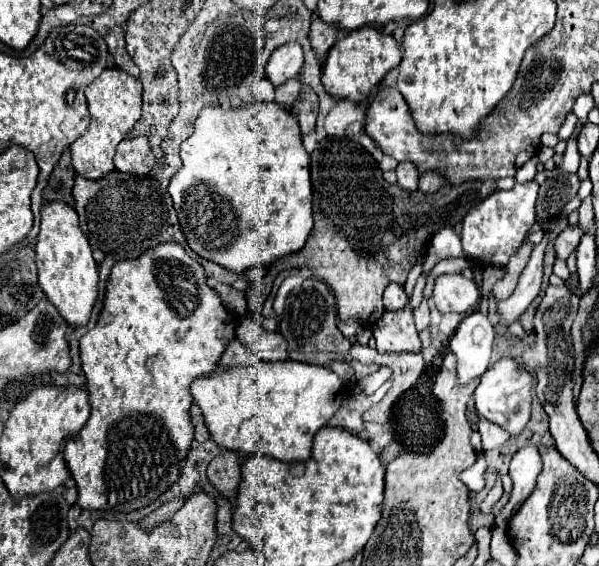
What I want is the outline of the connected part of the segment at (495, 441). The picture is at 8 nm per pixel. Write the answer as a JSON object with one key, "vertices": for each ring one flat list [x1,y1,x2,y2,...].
{"vertices":[[479,418,477,430,481,432,483,450,485,450,485,452,487,452,487,450,493,450,493,448,497,448,497,446,501,446,501,444,509,438,509,434,507,434,501,426,497,426,497,424,493,424,493,422,485,420,485,418]]}

